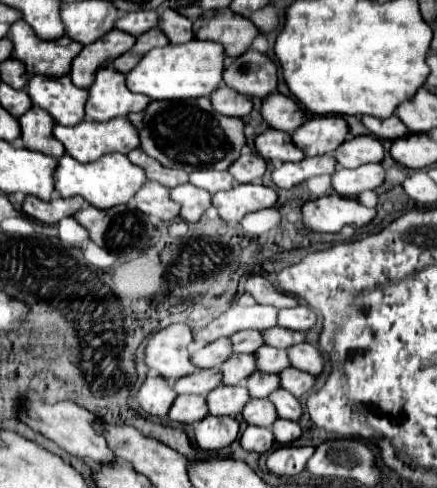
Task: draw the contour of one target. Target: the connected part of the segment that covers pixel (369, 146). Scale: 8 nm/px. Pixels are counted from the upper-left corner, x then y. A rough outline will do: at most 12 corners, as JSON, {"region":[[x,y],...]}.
{"region":[[347,138],[335,150],[343,168],[383,160],[381,140]]}

